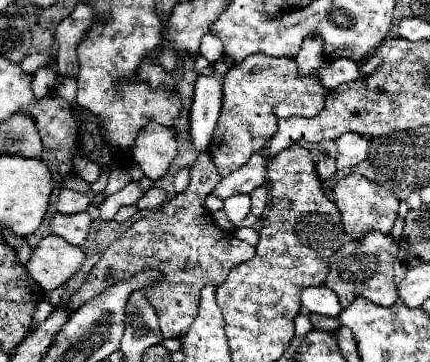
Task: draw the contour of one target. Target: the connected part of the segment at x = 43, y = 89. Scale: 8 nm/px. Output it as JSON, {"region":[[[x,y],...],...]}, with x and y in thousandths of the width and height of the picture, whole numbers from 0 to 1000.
{"region":[[[93,188],[93,193],[79,204],[74,243],[79,243],[84,271],[102,271],[102,265],[112,265],[112,260],[121,254],[130,210],[135,210],[135,204],[130,204],[121,188]]]}

